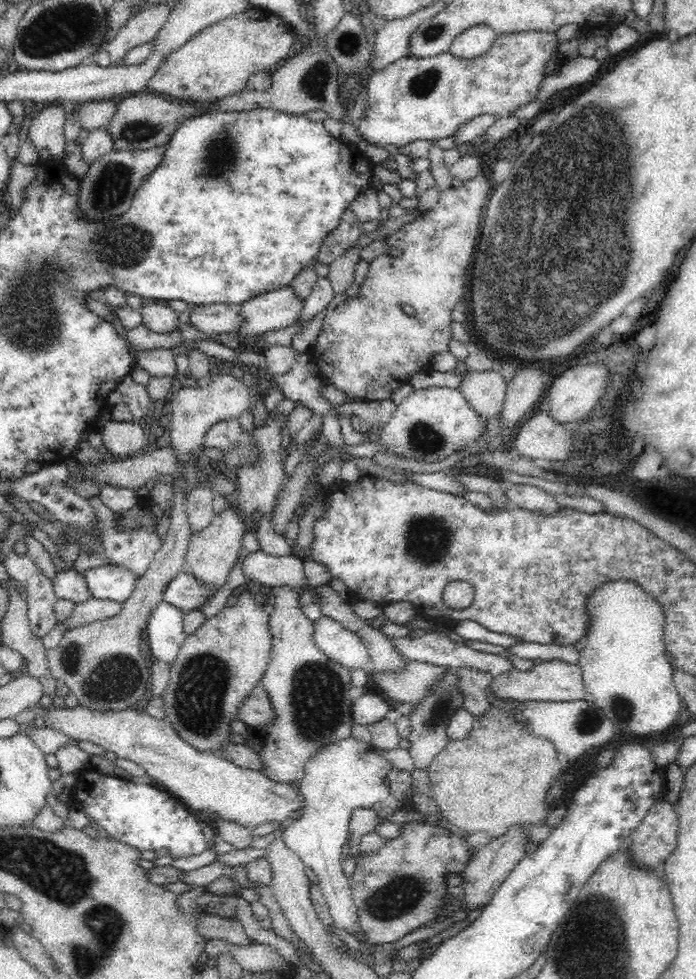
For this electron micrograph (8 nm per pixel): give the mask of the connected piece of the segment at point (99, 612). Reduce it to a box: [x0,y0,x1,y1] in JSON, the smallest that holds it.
[56,599,121,632]

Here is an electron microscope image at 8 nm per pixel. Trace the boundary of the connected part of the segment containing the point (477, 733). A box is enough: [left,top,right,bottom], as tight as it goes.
[427,707,563,840]

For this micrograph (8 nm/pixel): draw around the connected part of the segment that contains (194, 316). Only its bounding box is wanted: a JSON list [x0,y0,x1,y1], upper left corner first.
[190,304,243,336]

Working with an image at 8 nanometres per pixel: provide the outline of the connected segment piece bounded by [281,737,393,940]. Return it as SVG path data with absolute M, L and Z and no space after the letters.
M352 737L329 744L309 758L309 763L306 763L306 776L297 788L300 795L304 797L306 806L300 816L285 826L285 831L281 836L283 846L298 855L304 866L311 868L316 874L322 898L326 901L333 924L345 928L350 934L355 934L361 940L364 940L364 935L358 929L358 914L355 912L354 901L352 901L349 877L342 870L343 860L340 859L340 852L349 835L348 827L353 813L360 808L372 809L376 803L384 802L390 796L389 788L386 785L388 773L392 770L390 761L386 760L371 743L366 744Z

